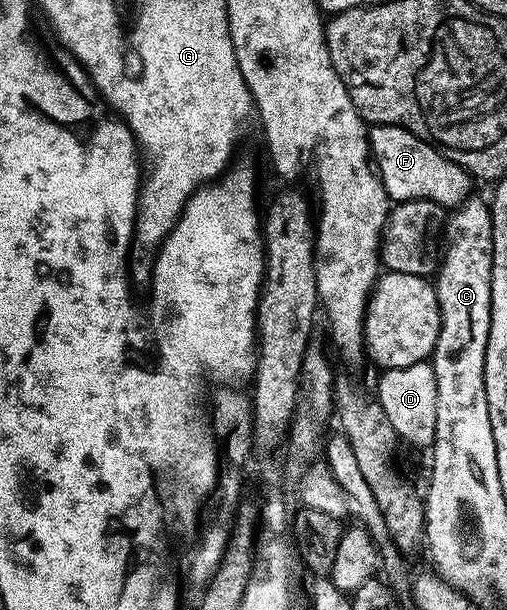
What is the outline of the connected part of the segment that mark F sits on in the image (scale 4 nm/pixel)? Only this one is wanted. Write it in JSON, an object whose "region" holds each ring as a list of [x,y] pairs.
{"region":[[[375,124],[368,133],[369,155],[390,201],[430,200],[441,205],[442,209],[452,210],[469,199],[469,173],[423,138],[411,134],[411,130],[400,128],[397,124]]]}

